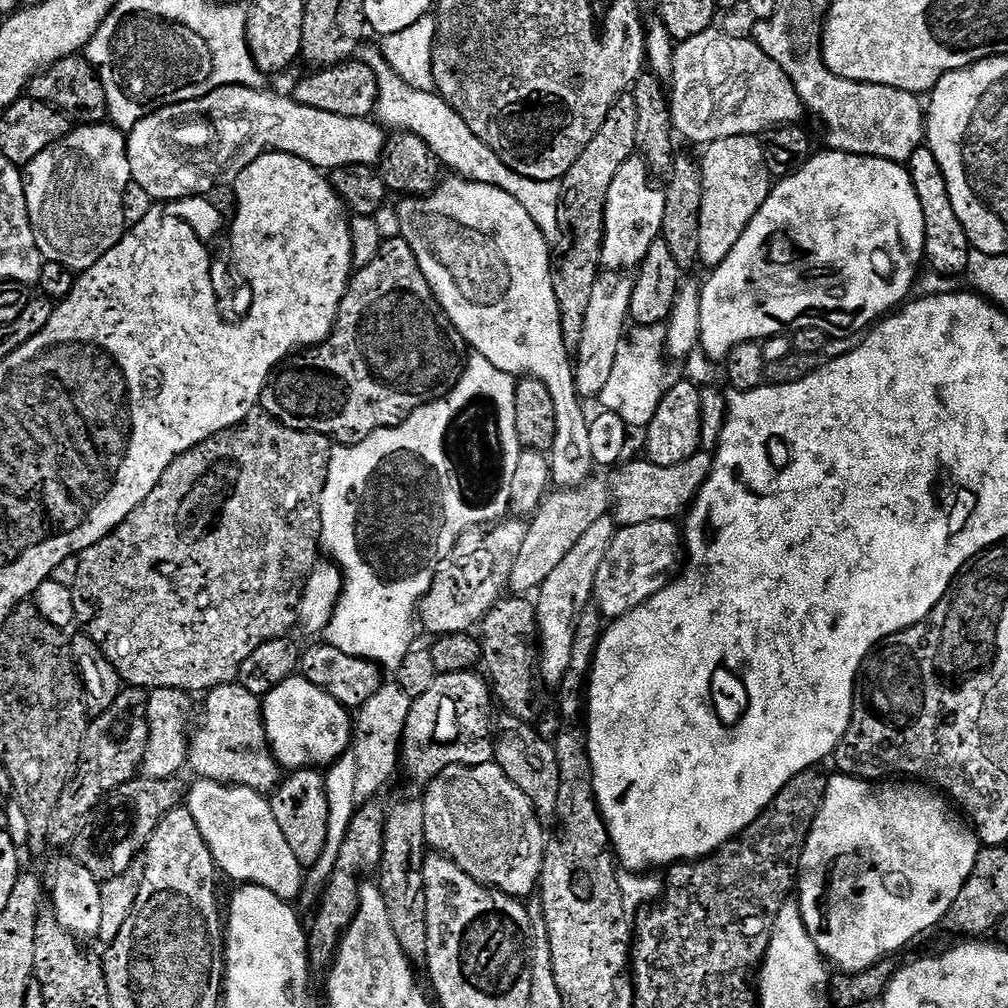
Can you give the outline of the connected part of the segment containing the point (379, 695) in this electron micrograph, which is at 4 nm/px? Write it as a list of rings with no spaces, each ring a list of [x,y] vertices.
[[[399,683],[383,685],[379,691],[359,709],[356,718],[356,738],[354,755],[358,762],[358,779],[355,786],[357,801],[372,800],[393,778],[402,760],[405,727],[412,710],[413,697],[406,694]]]

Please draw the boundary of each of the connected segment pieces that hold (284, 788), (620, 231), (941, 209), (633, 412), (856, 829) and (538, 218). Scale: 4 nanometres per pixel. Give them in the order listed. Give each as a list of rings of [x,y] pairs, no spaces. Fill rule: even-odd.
[[[301,768],[285,775],[270,796],[274,818],[278,818],[278,826],[282,826],[282,834],[286,834],[290,850],[294,850],[294,858],[298,858],[305,870],[314,867],[326,850],[326,836],[330,830],[330,806],[328,795],[324,793],[325,779],[323,771]]]
[[[639,154],[630,157],[622,166],[622,170],[618,170],[610,186],[604,225],[603,267],[605,269],[639,269],[652,243],[661,239],[666,214],[666,198],[664,197],[665,189],[656,188],[655,182],[657,183],[647,160]]]
[[[922,146],[911,156],[908,169],[914,182],[915,193],[922,205],[923,222],[927,234],[924,236],[924,252],[927,265],[940,276],[956,278],[967,271],[971,244],[962,222],[954,214],[953,203],[950,200],[949,187],[946,186],[945,175],[942,174],[938,160],[933,152]]]
[[[641,325],[627,335],[626,340],[620,344],[618,356],[614,362],[613,373],[610,382],[606,384],[605,390],[598,398],[599,404],[605,411],[618,414],[631,429],[647,429],[648,424],[653,420],[661,399],[668,389],[666,382],[666,362],[668,363],[667,343],[668,329],[665,325]]]
[[[836,774],[836,777],[833,775],[829,779],[824,804],[814,822],[812,833],[808,835],[804,855],[800,857],[798,903],[810,938],[814,938],[820,955],[829,965],[837,964],[842,970],[841,973],[867,972],[869,968],[875,968],[884,962],[887,956],[894,955],[899,948],[906,947],[911,940],[918,939],[923,932],[930,931],[939,920],[943,921],[947,917],[948,911],[951,910],[958,896],[967,886],[970,874],[982,851],[982,845],[975,831],[963,819],[961,819],[962,821],[956,820],[955,814],[944,805],[943,799],[945,800],[945,797],[939,791],[920,782],[873,782],[862,780],[858,776],[843,774]]]
[[[372,46],[368,53],[365,51],[362,60],[367,63],[374,74],[380,80],[380,98],[378,107],[378,120],[385,129],[395,130],[397,133],[412,132],[422,142],[430,146],[432,153],[445,169],[453,168],[453,173],[465,180],[470,180],[478,184],[493,184],[494,186],[506,190],[522,206],[526,206],[526,214],[534,218],[534,222],[542,230],[542,234],[550,242],[561,239],[560,234],[560,209],[562,207],[562,184],[558,180],[531,180],[506,166],[486,142],[482,142],[462,122],[462,118],[454,109],[446,103],[435,91],[420,92],[414,86],[402,82],[398,74],[386,62],[386,58],[381,54],[379,47]]]

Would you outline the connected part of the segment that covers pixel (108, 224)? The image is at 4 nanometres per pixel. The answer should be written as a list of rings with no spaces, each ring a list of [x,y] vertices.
[[[108,122],[73,127],[66,138],[42,150],[42,154],[38,154],[38,158],[23,169],[23,173],[26,210],[30,214],[38,250],[45,261],[61,263],[79,274],[114,250],[126,231],[124,195],[132,183],[128,142],[121,129]]]

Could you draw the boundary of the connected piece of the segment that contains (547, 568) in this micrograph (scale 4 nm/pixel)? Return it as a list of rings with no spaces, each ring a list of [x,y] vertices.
[[[701,450],[694,458],[678,466],[658,466],[647,458],[640,458],[633,464],[625,463],[616,470],[621,472],[613,471],[609,484],[599,478],[593,478],[582,488],[553,491],[534,517],[536,525],[531,525],[526,546],[523,547],[512,571],[511,591],[516,594],[532,594],[540,589],[546,578],[550,578],[555,568],[561,565],[566,554],[574,550],[586,530],[590,530],[590,526],[594,526],[594,522],[598,522],[603,516],[609,515],[608,507],[611,504],[616,507],[615,519],[624,526],[659,520],[675,521],[683,517],[712,475],[714,460],[709,453],[707,456],[706,452]]]

